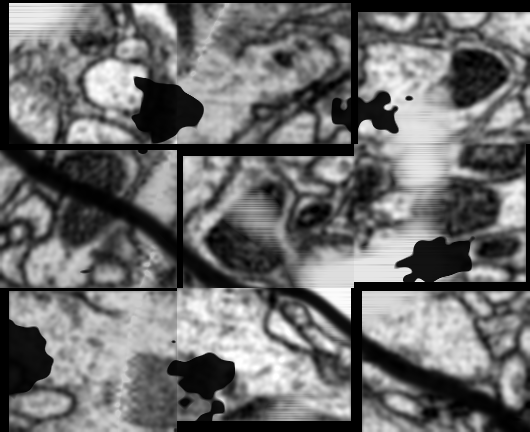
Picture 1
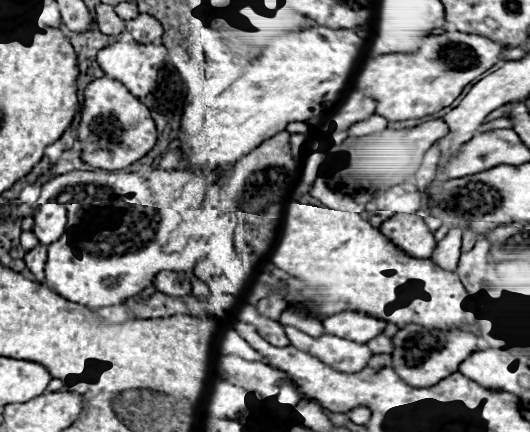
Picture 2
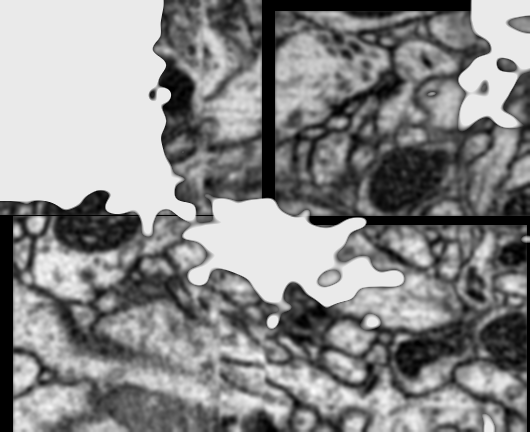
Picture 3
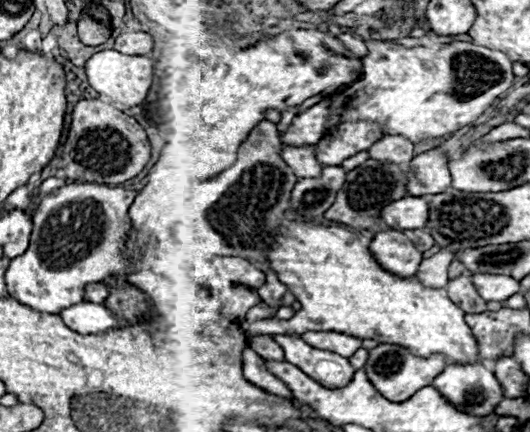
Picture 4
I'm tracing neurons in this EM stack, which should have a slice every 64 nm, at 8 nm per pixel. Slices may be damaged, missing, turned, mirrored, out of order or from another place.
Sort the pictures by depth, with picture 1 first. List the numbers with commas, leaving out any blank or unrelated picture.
1, 4, 2, 3

